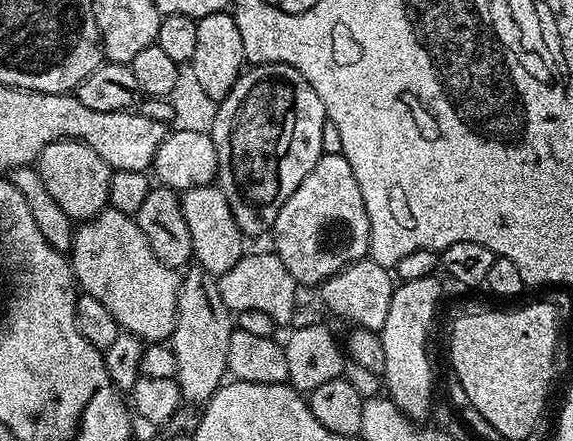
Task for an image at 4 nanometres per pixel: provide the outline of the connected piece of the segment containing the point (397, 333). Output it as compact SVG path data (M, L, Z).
M433 275L413 281L400 281L393 288L386 323L378 330L386 354L386 367L382 374L383 388L392 402L408 416L408 420L417 423L427 422L434 406L428 332L436 317L436 304L442 301L440 280L439 276Z

